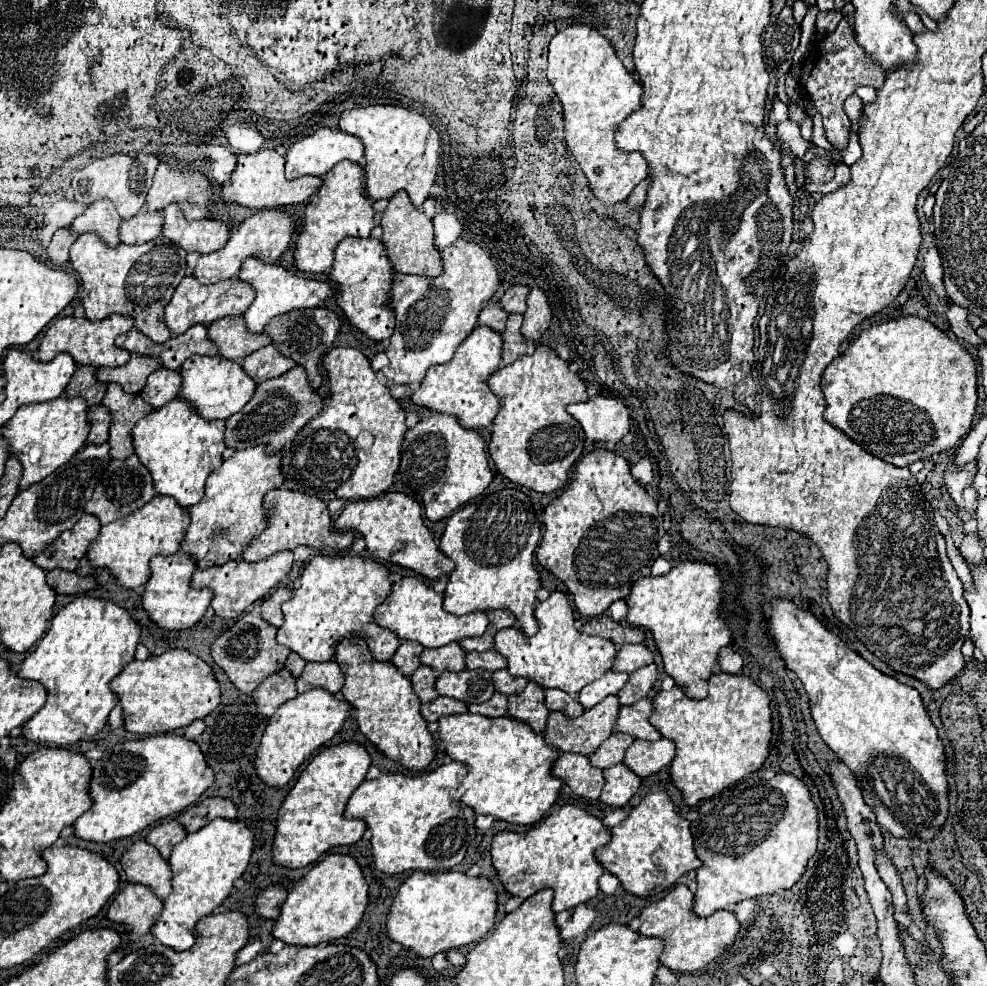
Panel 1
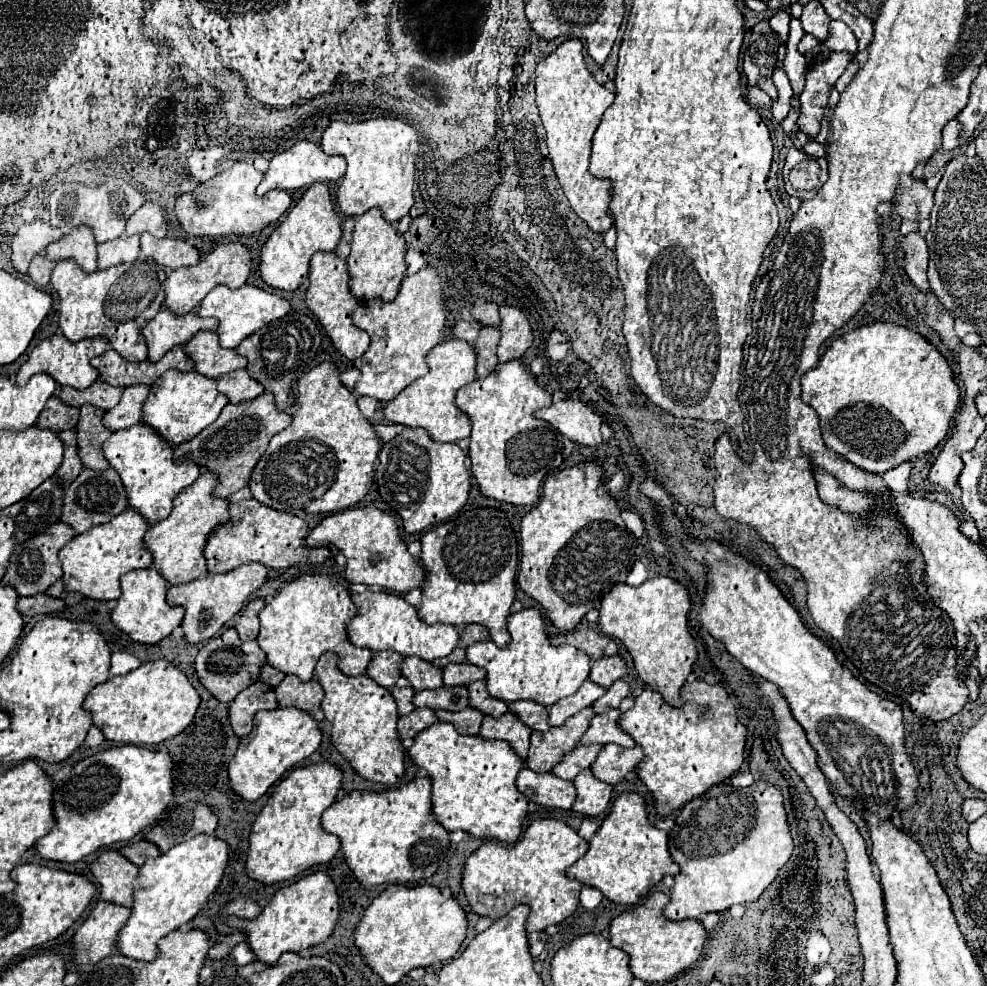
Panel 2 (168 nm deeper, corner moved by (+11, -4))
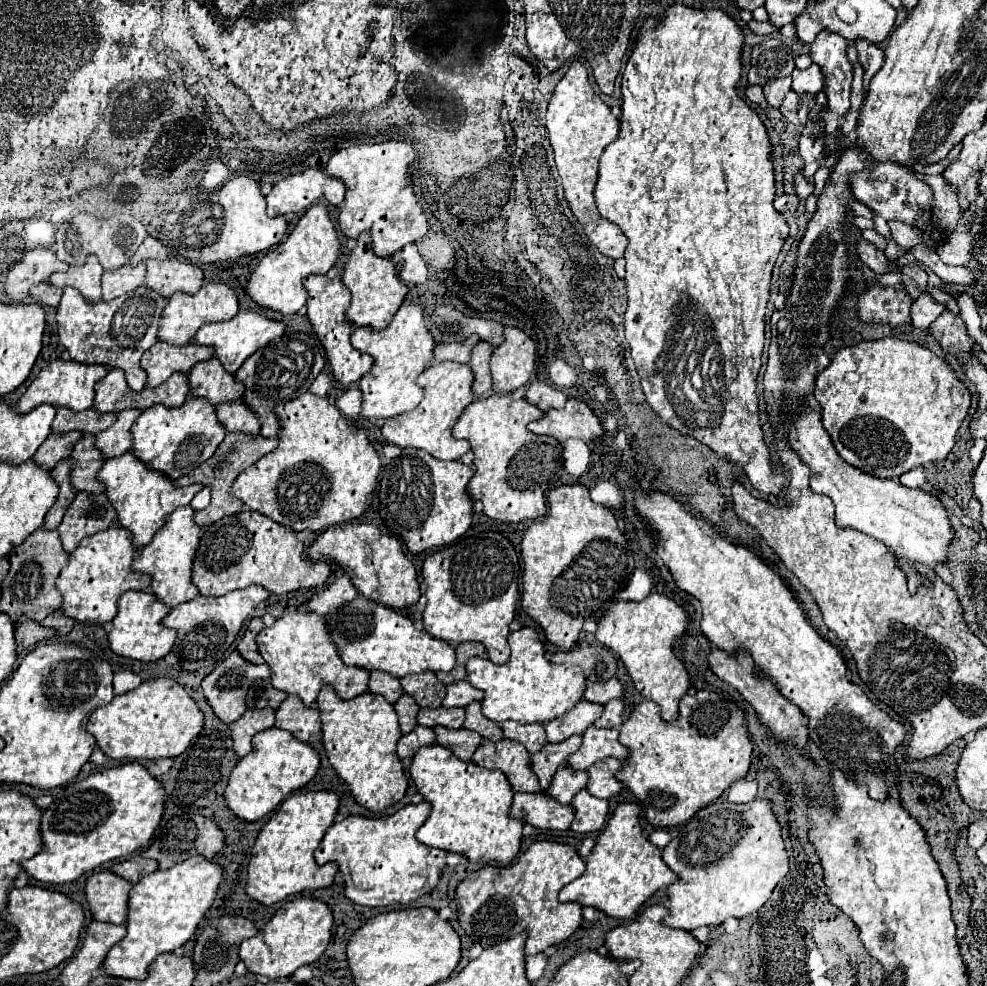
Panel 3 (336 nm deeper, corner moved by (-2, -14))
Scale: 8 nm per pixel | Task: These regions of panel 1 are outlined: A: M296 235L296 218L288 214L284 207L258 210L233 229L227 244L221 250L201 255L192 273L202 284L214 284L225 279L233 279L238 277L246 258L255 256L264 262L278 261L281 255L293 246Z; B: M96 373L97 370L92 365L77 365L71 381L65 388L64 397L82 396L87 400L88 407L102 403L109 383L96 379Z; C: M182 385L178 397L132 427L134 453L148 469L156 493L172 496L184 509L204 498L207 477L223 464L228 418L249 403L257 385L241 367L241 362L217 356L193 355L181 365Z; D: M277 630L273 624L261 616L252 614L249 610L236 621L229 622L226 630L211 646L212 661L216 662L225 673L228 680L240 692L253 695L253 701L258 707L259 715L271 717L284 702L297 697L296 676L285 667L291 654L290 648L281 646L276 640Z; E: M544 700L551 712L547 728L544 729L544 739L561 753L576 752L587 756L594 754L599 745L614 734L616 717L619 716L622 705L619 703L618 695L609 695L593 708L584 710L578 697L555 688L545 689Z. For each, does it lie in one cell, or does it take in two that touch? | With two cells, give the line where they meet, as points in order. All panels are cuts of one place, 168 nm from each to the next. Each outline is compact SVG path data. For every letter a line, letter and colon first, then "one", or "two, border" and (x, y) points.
A: one
B: one
C: two, border (178, 397), (183, 397), (204, 418), (222, 418), (225, 421)
D: two, border (284, 667), (271, 673), (252, 692), (253, 694)
E: two, border (585, 711), (577, 716), (571, 716), (560, 710), (551, 712)

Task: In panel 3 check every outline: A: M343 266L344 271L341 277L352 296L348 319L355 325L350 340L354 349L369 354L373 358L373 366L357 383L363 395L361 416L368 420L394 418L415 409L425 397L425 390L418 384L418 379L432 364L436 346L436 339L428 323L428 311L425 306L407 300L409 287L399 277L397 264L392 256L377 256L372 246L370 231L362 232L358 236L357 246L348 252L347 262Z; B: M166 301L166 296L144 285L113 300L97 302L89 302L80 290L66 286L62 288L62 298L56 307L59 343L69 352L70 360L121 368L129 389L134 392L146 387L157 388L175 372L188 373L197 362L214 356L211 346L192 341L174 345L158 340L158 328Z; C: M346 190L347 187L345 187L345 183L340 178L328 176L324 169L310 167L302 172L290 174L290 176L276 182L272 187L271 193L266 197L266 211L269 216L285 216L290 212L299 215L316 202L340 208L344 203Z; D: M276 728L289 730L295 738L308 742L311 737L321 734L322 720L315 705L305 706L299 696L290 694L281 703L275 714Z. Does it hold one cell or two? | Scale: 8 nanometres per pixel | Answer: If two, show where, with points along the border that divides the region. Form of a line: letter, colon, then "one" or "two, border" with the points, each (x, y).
A: two, border (406, 299), (383, 329), (374, 329), (368, 325), (355, 326)
B: two, border (158, 340), (140, 356), (139, 362), (146, 374), (146, 386)
C: one
D: one

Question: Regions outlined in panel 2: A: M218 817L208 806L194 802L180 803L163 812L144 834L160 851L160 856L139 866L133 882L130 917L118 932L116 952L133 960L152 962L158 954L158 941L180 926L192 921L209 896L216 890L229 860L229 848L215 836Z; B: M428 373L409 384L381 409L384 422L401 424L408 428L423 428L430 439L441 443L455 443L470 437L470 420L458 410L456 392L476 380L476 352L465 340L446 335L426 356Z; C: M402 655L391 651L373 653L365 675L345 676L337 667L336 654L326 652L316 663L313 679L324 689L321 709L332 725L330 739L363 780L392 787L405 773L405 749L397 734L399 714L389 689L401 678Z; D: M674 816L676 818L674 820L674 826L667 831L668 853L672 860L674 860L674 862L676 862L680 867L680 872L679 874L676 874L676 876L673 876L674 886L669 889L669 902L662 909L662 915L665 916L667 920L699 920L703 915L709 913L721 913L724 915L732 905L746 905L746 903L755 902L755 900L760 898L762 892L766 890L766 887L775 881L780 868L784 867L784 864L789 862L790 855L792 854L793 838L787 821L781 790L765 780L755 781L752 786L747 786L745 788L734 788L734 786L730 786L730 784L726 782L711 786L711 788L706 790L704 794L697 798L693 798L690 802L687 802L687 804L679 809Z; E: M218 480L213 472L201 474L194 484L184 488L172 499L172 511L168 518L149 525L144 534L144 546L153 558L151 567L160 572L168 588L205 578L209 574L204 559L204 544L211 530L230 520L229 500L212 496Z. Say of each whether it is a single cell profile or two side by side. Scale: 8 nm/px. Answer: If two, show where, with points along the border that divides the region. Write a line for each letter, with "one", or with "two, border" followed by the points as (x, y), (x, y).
A: two, border (214, 835), (205, 833), (194, 835), (180, 840), (161, 853)
B: one
C: two, border (364, 675), (371, 677), (388, 689)
D: one
E: one

